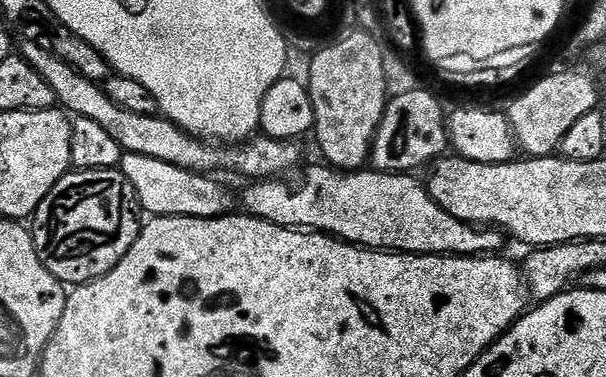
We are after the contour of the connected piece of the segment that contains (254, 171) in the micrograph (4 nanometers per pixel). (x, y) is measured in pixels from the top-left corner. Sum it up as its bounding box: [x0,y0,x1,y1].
[23,42,301,181]

